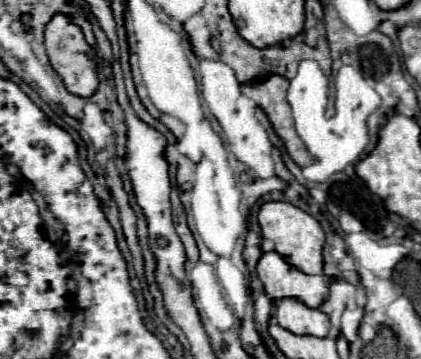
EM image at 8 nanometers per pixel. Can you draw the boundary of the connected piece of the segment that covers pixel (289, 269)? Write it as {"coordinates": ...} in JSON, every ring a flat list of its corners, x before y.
{"coordinates":[[278,252,262,254,256,270,270,298,296,298,310,308,318,308,328,296,328,282,324,276,304,274]]}

